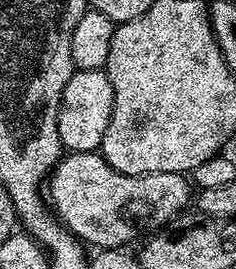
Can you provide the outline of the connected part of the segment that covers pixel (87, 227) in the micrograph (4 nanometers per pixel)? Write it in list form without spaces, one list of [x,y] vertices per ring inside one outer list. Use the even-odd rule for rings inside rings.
[[[100,152],[62,156],[47,178],[47,197],[58,221],[78,241],[97,245],[93,247],[98,250],[120,249],[128,246],[128,241],[136,242],[137,229],[156,231],[168,225],[188,201],[190,204],[189,189],[191,181],[186,174],[123,175],[108,165]]]

